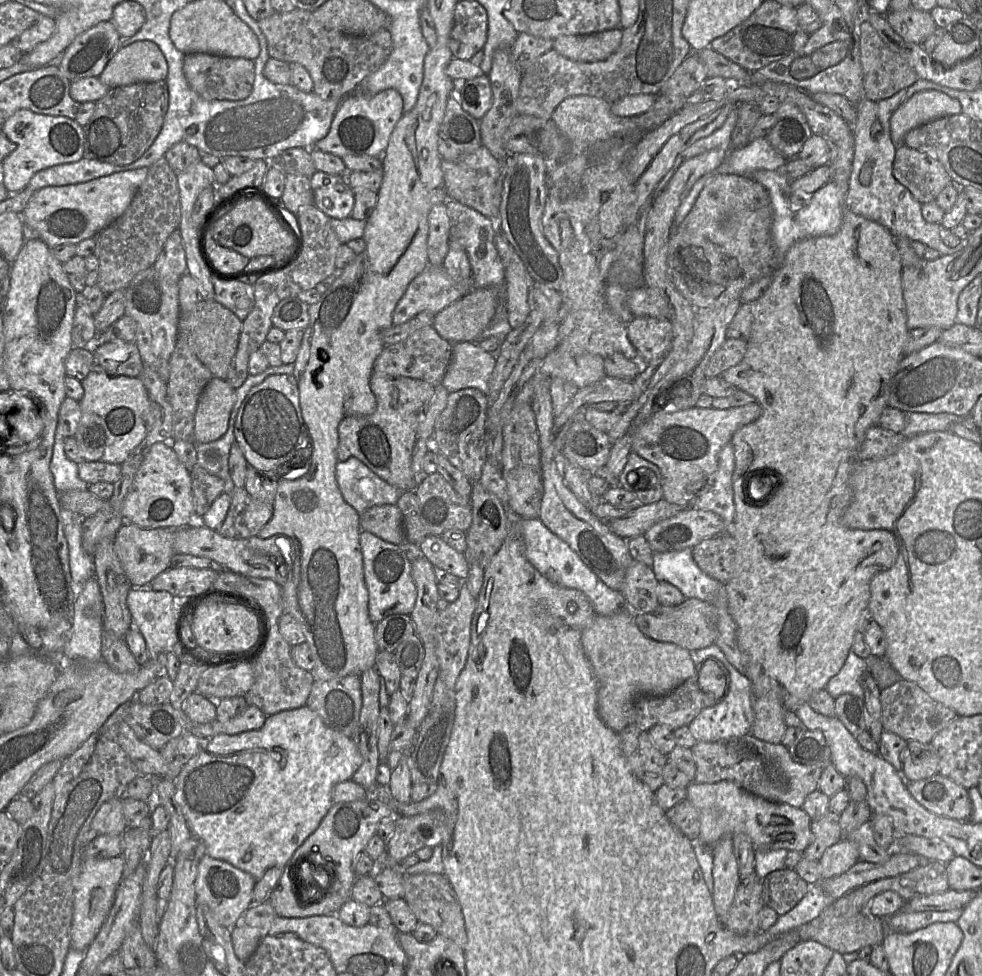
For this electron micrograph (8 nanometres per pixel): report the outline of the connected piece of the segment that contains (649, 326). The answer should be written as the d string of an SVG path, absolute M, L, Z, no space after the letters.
M634 317L627 324L628 338L635 347L642 365L657 362L665 357L672 343L670 319Z

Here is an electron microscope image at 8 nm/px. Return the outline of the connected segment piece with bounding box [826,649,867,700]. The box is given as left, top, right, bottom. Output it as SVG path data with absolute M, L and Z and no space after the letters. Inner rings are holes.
M851 649L839 673L828 681L826 690L834 699L841 694L852 694L864 700L862 677L865 671L865 659L858 657Z

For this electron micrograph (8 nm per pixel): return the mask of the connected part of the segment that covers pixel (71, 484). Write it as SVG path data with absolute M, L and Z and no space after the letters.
M57 425L50 461L50 471L53 475L55 488L59 493L69 490L88 490L89 484L78 475L78 464L66 456L64 442L65 437Z

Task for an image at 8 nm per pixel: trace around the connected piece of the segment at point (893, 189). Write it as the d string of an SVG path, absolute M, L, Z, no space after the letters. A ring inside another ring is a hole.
M904 88L890 98L878 102L864 98L857 104L857 120L851 125L855 152L845 206L853 213L886 227L895 238L906 237L937 250L941 256L951 255L959 252L964 242L961 241L954 248L946 246L942 240L941 224L927 222L922 216L922 204L893 176L893 162L897 147L891 138L890 118L905 102L906 92L907 88ZM876 119L881 123L882 130L881 136L874 138L871 135L871 126Z

